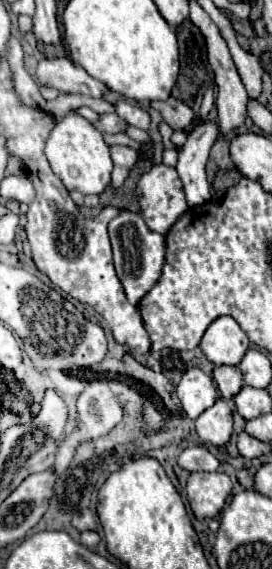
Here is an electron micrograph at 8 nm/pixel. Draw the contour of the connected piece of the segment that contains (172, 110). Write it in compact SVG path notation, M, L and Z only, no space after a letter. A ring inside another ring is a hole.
M171 96L167 102L151 102L151 106L161 112L163 120L165 120L173 130L183 130L183 128L193 120L193 116L195 116L195 112L193 112L187 104L179 102L179 100L173 98L173 96Z

